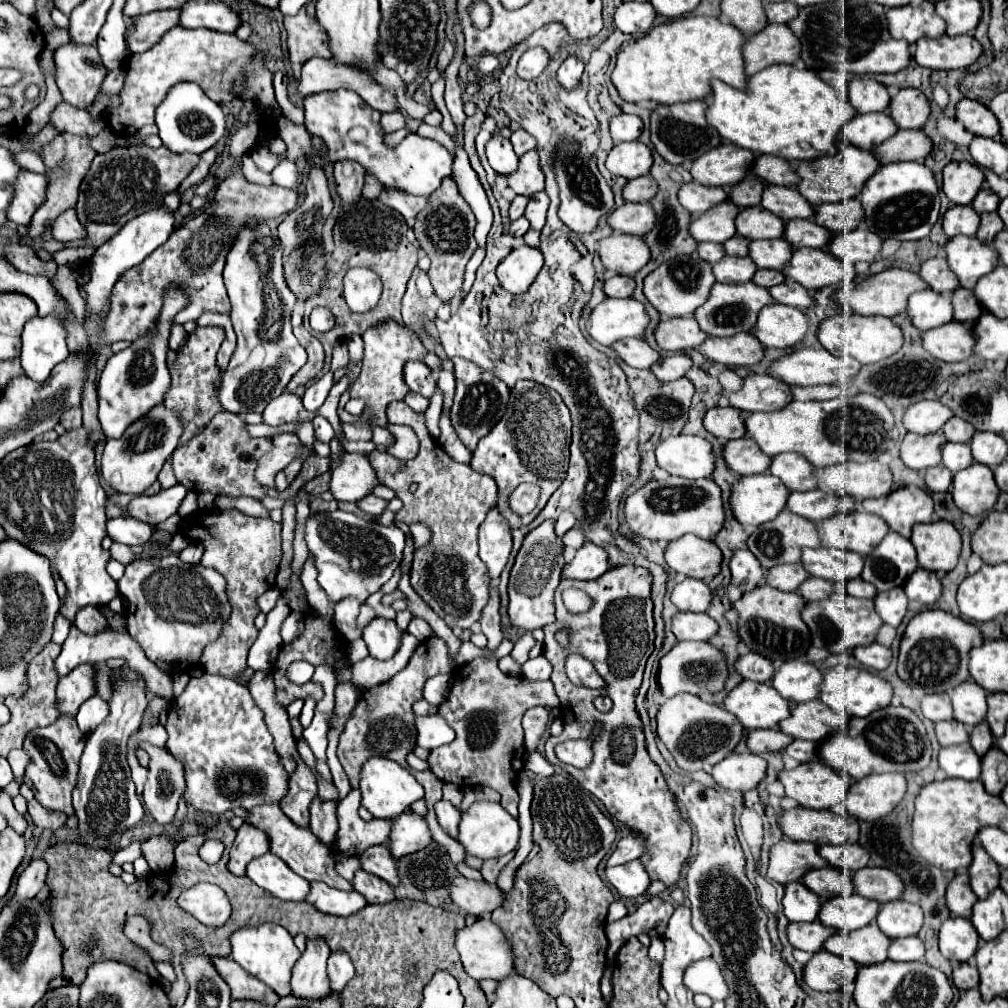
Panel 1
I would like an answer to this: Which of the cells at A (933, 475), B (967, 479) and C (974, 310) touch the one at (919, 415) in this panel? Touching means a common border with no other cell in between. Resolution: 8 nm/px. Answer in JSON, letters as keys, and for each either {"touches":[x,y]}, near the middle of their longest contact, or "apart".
{"A":"apart","B":"apart","C":"apart"}

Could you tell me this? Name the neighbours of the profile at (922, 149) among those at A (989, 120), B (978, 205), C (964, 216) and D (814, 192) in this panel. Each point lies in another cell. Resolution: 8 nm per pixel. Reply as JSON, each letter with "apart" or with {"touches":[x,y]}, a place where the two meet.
{"A":"apart","B":"apart","C":"apart","D":{"touches":[875,156]}}

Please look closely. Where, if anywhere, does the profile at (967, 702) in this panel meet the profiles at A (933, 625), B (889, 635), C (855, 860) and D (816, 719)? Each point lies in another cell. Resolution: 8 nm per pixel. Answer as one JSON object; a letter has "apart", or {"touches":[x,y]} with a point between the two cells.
{"A":{"touches":[958,684]},"B":"apart","C":"apart","D":"apart"}

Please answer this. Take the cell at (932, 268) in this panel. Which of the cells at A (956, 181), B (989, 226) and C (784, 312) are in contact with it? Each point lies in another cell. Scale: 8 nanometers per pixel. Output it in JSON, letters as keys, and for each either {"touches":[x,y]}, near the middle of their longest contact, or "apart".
{"A":"apart","B":"apart","C":"apart"}

